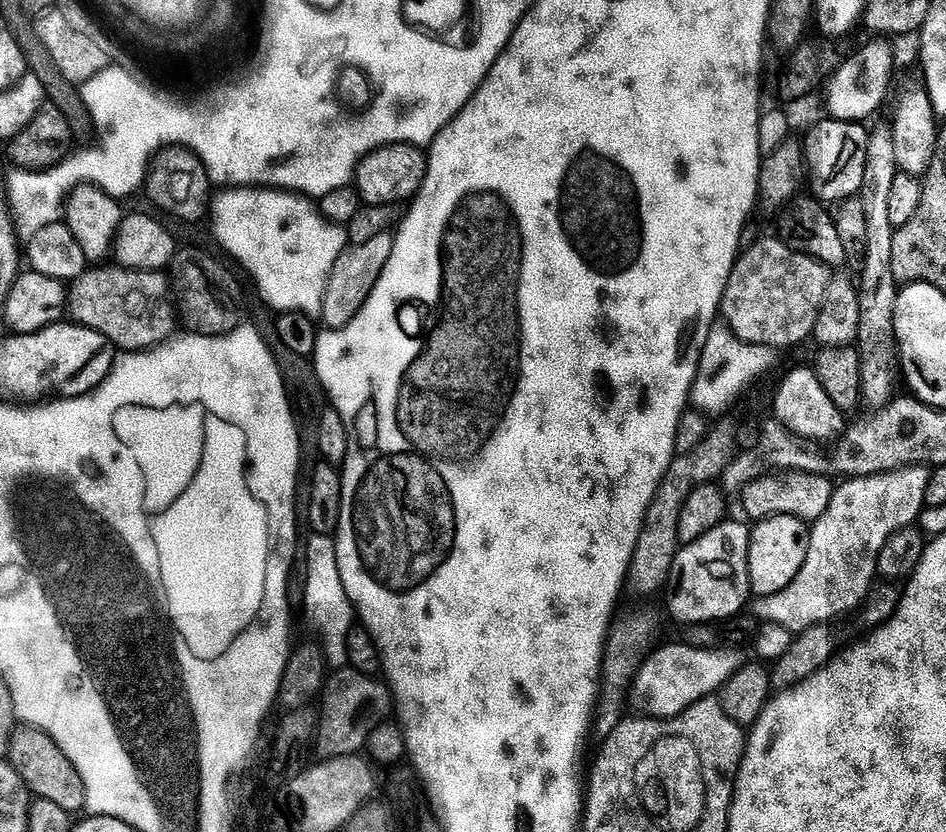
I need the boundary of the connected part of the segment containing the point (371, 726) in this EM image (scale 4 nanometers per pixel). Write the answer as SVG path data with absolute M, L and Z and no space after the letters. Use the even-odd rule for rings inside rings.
M345 666L333 671L327 677L322 691L332 692L330 694L330 698L332 698L332 720L330 720L330 724L318 724L318 727L315 729L314 742L316 738L317 757L354 756L363 753L372 731L380 724L385 723L393 711L394 701L387 683L381 682L379 679L373 678L366 673L356 672L354 668Z

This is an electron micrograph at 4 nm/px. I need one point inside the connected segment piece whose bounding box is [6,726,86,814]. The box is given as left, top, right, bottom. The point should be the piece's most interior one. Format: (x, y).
(48, 774)

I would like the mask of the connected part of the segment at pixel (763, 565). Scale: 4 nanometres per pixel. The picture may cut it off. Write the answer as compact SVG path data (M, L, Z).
M769 516L761 520L751 529L748 538L748 577L752 587L751 595L756 598L773 596L794 578L798 578L798 570L802 570L802 562L806 562L806 554L812 537L809 525L793 516Z

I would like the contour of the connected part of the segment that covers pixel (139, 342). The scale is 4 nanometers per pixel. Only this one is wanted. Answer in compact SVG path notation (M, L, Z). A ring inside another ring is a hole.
M108 266L89 267L67 289L66 312L77 325L102 334L121 353L146 352L177 331L178 317L170 299L170 282L163 271L133 272L121 266L104 267Z

